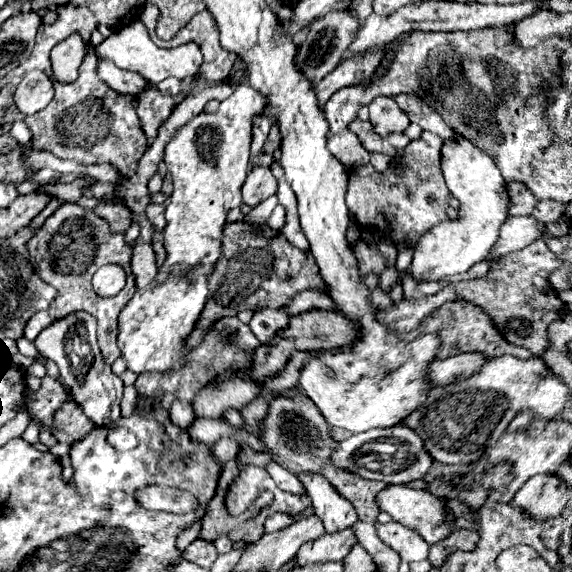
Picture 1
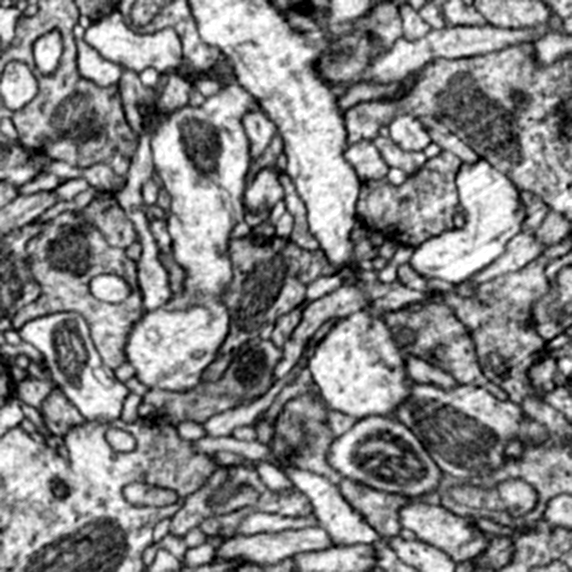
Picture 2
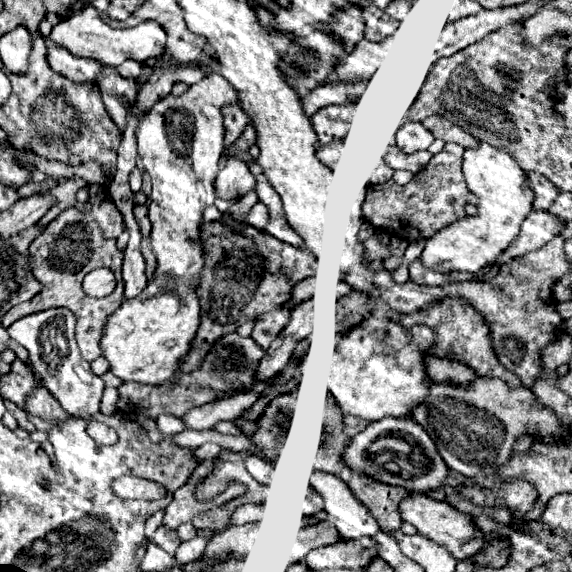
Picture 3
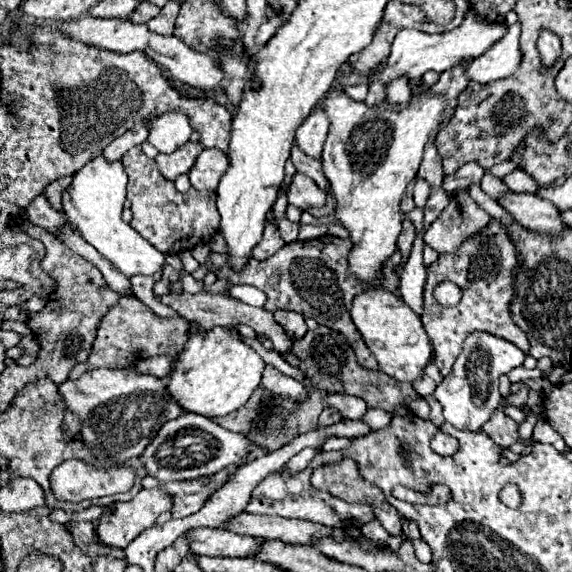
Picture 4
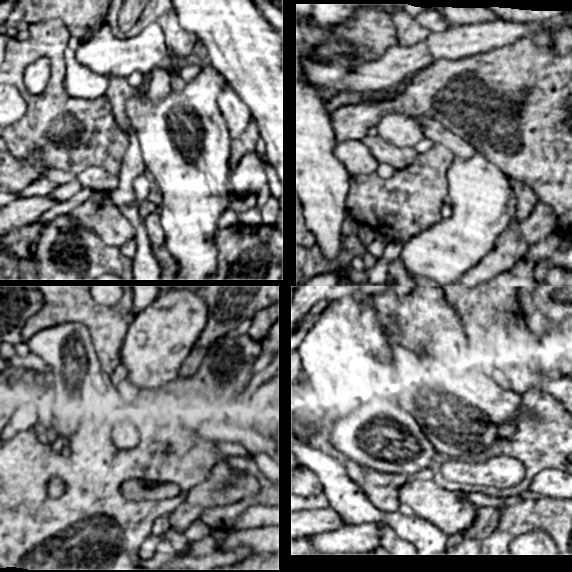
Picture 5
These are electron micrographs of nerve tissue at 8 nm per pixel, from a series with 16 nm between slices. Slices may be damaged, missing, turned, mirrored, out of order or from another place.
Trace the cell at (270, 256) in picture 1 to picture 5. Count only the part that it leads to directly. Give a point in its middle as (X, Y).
(254, 269)

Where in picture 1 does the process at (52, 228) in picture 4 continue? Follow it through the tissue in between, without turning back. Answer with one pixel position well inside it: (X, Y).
(547, 211)

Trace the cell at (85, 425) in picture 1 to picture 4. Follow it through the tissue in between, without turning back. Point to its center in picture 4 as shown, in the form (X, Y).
(502, 431)

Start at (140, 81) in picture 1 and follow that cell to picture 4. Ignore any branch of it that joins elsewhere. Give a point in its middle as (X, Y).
(502, 60)

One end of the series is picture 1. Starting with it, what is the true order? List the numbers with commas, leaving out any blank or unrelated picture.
1, 3, 2, 5, 4

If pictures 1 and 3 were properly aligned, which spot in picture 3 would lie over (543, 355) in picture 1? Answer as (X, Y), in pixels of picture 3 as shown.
(533, 384)

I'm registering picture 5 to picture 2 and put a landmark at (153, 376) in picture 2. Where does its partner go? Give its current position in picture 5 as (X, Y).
(140, 376)

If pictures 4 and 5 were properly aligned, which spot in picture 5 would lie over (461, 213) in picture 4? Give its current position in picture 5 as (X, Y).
(97, 209)

